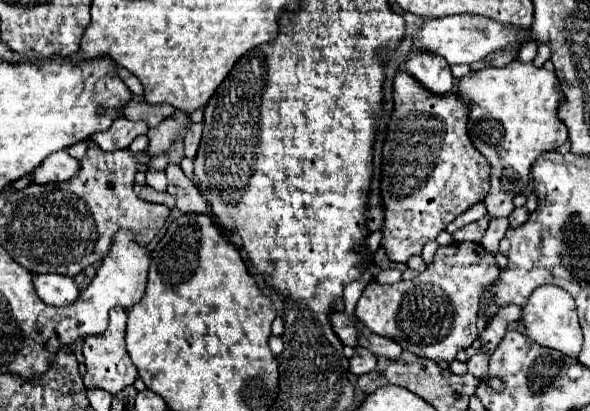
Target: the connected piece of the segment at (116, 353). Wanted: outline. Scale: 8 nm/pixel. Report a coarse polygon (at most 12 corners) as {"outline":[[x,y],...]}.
{"outline":[[126,309],[84,339],[84,385],[116,395],[138,377],[126,351]]}

